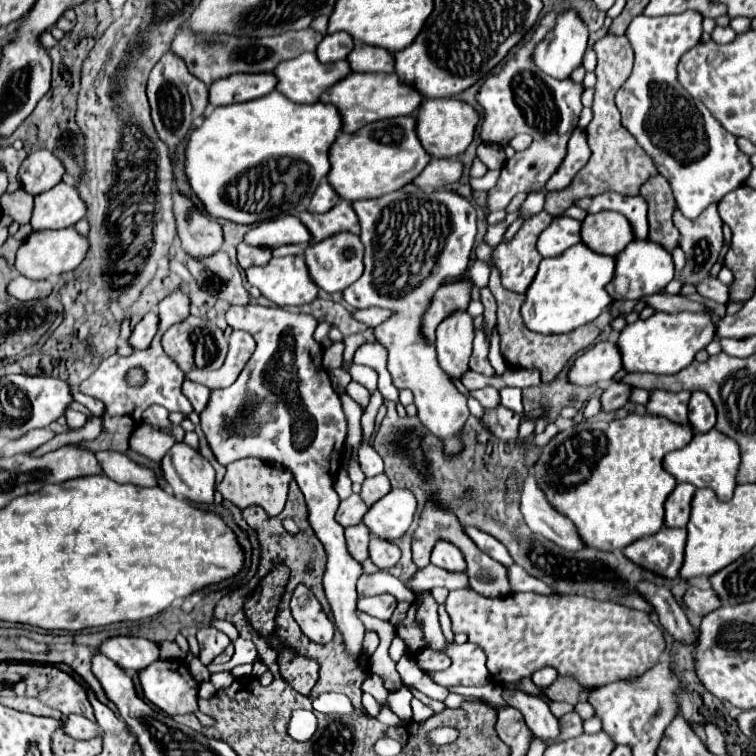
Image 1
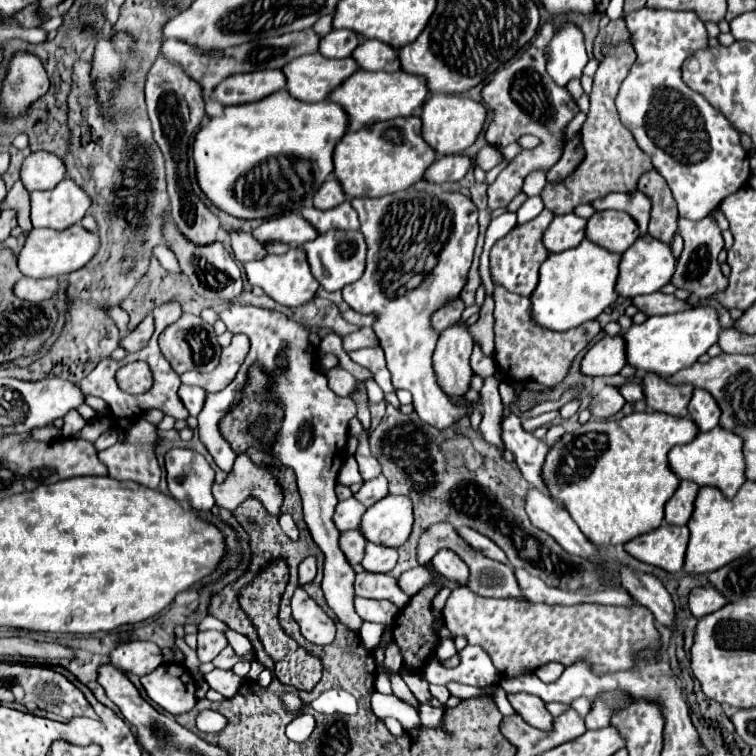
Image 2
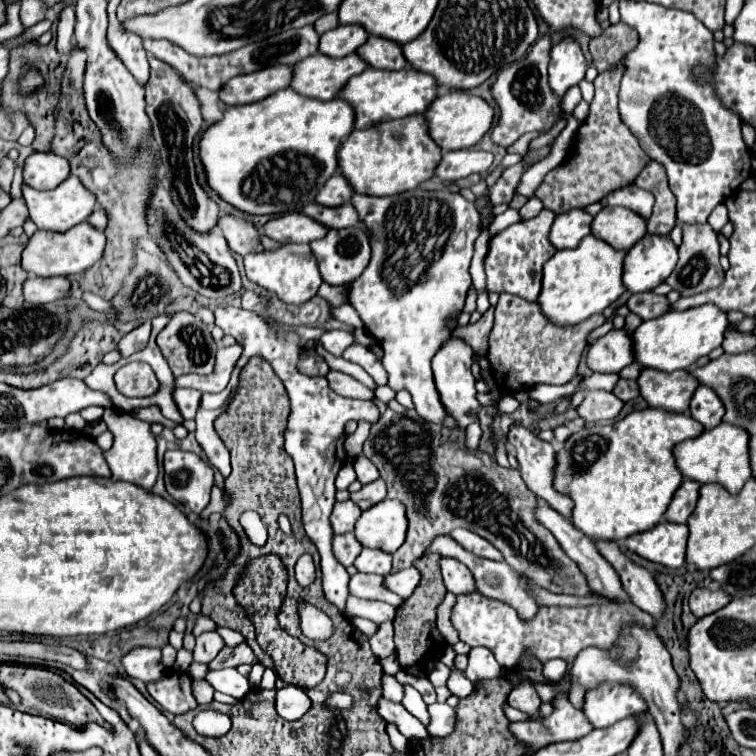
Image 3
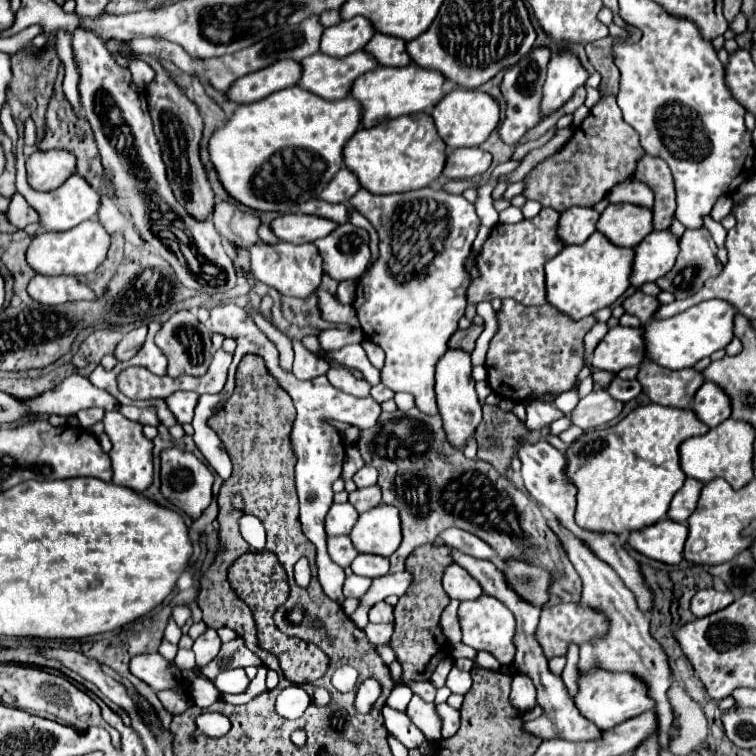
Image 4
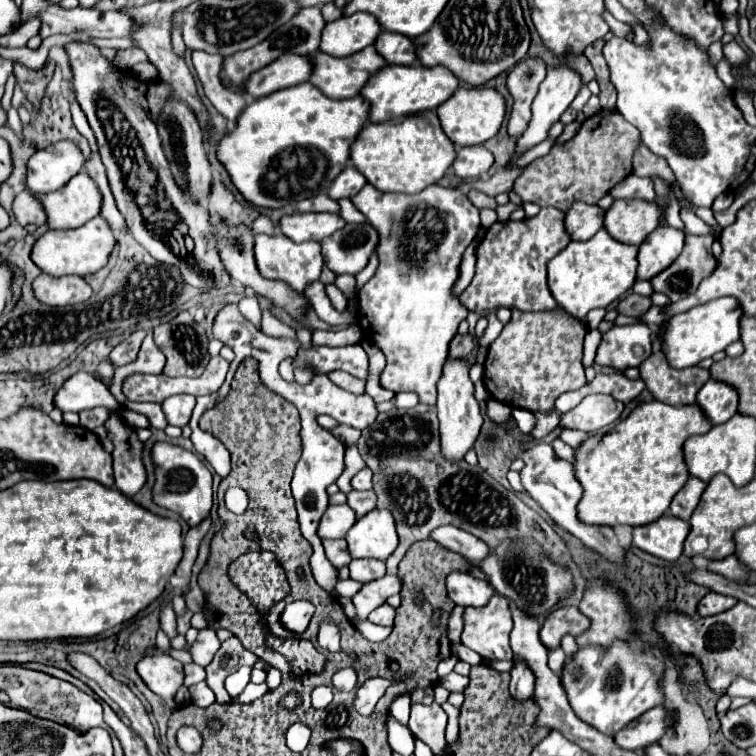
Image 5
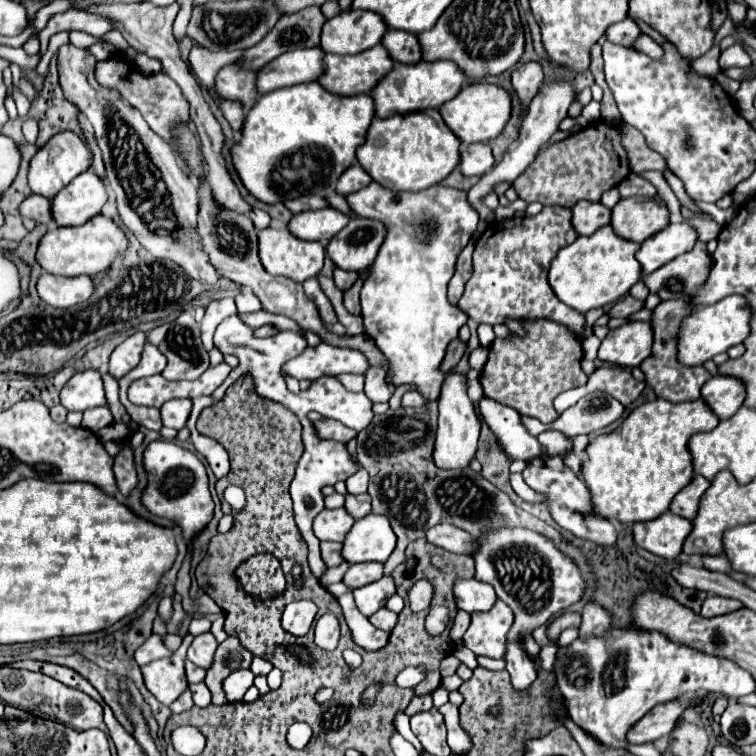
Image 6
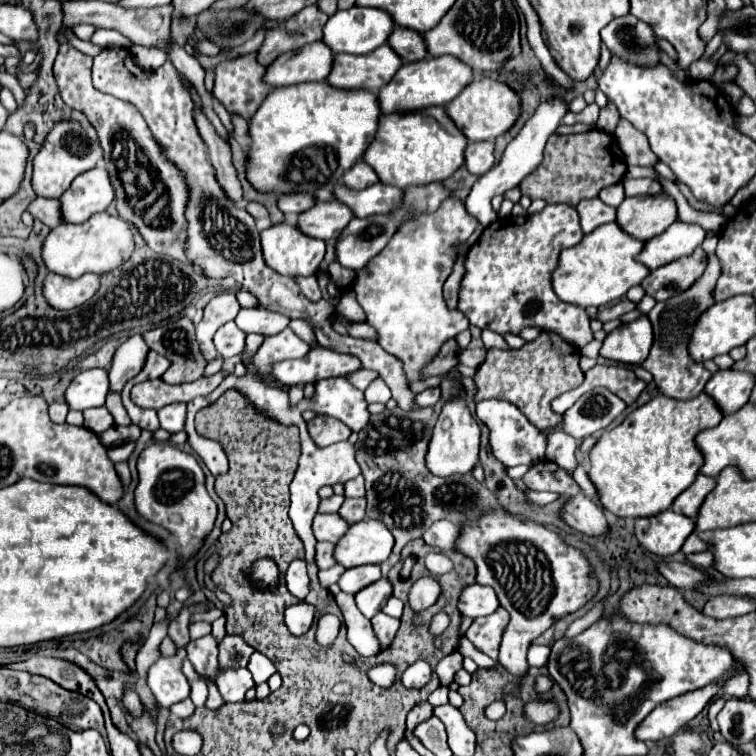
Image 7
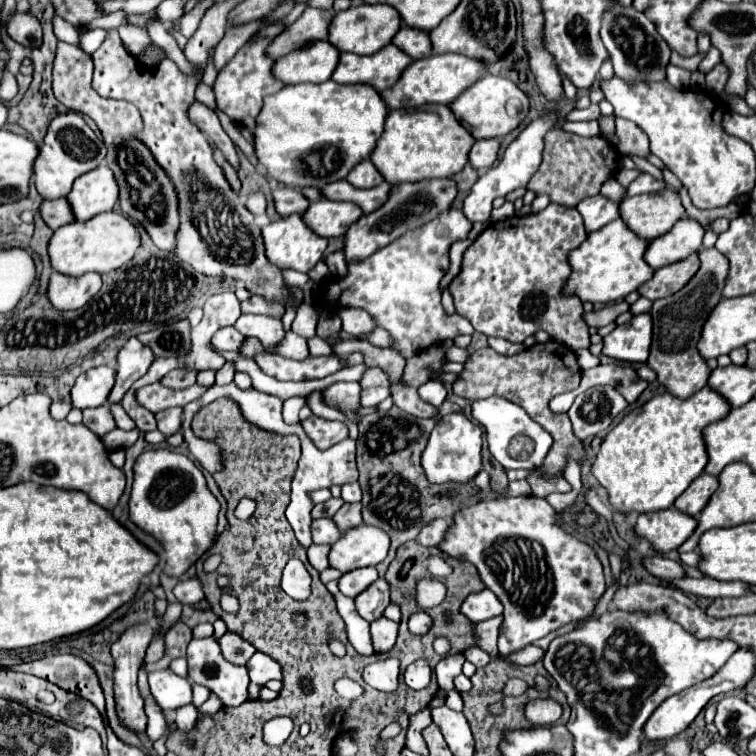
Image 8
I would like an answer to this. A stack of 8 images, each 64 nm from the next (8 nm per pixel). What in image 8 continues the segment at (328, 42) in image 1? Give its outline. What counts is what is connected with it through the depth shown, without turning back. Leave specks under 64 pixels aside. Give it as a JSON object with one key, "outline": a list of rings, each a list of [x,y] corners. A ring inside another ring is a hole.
{"outline":[[[364,4],[352,6],[340,14],[334,16],[330,24],[328,40],[332,46],[336,46],[340,52],[352,52],[358,55],[372,55],[378,52],[382,46],[390,44],[394,34],[400,30],[402,20],[396,8],[390,8],[390,4]]]}

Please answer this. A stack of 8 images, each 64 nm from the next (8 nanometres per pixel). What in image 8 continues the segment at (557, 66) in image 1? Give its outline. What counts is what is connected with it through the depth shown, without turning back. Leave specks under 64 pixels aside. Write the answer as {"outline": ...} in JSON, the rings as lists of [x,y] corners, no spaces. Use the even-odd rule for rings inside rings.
{"outline":[[[546,114],[534,122],[530,122],[522,132],[520,136],[506,148],[502,160],[498,162],[496,168],[490,168],[488,172],[484,172],[476,184],[472,186],[470,194],[466,196],[464,204],[462,204],[462,212],[464,216],[470,220],[470,222],[486,222],[490,218],[490,206],[494,202],[494,198],[498,196],[506,196],[508,192],[516,190],[516,188],[526,188],[528,180],[534,176],[538,164],[540,164],[540,158],[542,158],[542,148],[544,148],[544,134],[554,128],[554,122],[556,122],[556,114]]]}

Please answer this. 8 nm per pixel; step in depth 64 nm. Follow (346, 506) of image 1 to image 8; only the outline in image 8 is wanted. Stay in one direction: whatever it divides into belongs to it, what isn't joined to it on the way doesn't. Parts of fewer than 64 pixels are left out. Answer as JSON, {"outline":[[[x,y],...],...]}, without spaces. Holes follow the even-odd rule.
{"outline":[[[320,518],[312,522],[312,542],[314,544],[334,544],[340,538],[340,530],[330,518]]]}

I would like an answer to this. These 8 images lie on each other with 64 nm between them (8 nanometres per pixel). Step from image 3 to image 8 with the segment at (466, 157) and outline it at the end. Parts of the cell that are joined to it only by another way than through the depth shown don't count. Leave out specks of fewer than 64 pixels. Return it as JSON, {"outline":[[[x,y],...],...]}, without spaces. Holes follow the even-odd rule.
{"outline":[[[496,138],[476,140],[476,144],[470,150],[470,164],[476,170],[486,170],[496,162],[498,150],[500,150],[500,140],[496,140]]]}

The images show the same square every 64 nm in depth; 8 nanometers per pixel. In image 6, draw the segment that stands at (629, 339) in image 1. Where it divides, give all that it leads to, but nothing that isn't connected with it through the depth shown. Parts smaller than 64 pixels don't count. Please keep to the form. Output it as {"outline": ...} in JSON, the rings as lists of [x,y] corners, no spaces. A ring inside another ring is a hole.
{"outline":[[[728,296],[716,304],[702,306],[692,316],[688,316],[678,334],[678,360],[686,366],[698,366],[710,360],[716,354],[726,352],[728,348],[742,344],[750,332],[752,308],[744,302],[744,296]]]}

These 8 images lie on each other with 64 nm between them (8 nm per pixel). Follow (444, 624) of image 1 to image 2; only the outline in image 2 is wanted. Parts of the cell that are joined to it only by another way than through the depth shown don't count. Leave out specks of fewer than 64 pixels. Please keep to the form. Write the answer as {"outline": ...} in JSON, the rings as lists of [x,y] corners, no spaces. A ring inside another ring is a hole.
{"outline":[[[450,638],[441,639],[437,648],[437,654],[439,660],[445,660],[457,654],[454,640]]]}

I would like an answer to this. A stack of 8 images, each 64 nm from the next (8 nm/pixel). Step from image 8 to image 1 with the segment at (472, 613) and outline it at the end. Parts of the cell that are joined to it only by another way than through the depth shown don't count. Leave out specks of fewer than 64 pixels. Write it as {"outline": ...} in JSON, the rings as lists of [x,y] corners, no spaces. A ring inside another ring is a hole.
{"outline":[[[440,540],[434,546],[434,550],[432,550],[432,564],[438,566],[438,568],[444,568],[448,572],[464,572],[466,570],[462,552],[454,544],[444,542],[444,540]]]}

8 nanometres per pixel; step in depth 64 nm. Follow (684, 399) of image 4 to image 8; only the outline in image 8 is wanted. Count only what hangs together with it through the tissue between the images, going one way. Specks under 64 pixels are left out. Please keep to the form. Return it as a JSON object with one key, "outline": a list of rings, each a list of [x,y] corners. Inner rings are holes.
{"outline":[[[704,248],[698,252],[698,256],[700,256],[700,270],[696,272],[696,276],[692,276],[692,280],[684,286],[684,290],[660,298],[656,300],[656,304],[652,304],[654,334],[652,334],[650,358],[646,364],[658,374],[658,382],[666,386],[670,394],[680,398],[692,396],[694,392],[702,390],[708,382],[710,368],[706,360],[700,356],[696,342],[710,312],[722,300],[720,292],[728,276],[728,258],[720,254],[716,248]]]}

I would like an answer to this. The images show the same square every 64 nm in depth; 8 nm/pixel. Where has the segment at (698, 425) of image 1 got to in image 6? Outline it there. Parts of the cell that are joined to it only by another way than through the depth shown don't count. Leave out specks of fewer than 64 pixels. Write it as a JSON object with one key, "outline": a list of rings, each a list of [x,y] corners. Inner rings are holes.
{"outline":[[[714,376],[702,386],[702,398],[720,420],[736,414],[746,398],[746,384],[740,378]]]}

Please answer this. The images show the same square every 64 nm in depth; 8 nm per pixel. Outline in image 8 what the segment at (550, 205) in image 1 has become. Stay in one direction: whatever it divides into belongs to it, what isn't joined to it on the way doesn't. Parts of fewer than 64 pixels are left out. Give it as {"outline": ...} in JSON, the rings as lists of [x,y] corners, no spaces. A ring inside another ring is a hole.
{"outline":[[[552,128],[544,136],[544,152],[542,152],[542,164],[538,172],[528,182],[528,190],[534,190],[536,194],[550,196],[552,202],[574,208],[580,200],[588,196],[596,196],[600,192],[602,182],[606,182],[610,176],[618,172],[620,156],[616,148],[606,142],[604,138],[570,138],[570,132],[564,132],[560,128]]]}

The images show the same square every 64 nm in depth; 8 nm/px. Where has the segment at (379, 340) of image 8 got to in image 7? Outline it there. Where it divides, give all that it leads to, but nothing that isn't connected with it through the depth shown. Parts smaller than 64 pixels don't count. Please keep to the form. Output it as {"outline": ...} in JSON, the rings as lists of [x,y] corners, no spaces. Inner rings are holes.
{"outline":[[[338,316],[338,322],[344,324],[348,328],[348,334],[354,336],[354,338],[368,338],[372,342],[378,342],[378,336],[376,336],[376,330],[372,326],[358,326],[358,324],[348,324],[342,316]]]}

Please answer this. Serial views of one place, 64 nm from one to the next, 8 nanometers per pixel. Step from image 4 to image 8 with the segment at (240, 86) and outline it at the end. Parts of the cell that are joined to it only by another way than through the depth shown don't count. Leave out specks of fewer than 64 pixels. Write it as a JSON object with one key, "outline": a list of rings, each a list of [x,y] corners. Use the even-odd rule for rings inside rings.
{"outline":[[[320,40],[276,60],[274,76],[284,84],[320,84],[332,76],[338,60],[340,52],[336,52],[328,40]]]}

